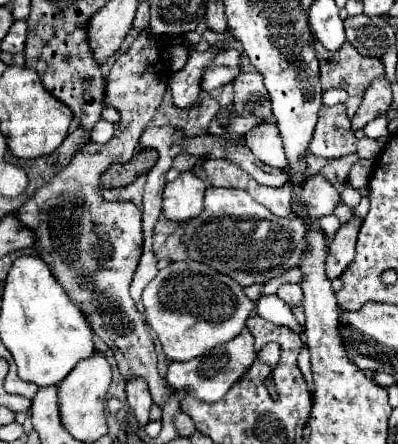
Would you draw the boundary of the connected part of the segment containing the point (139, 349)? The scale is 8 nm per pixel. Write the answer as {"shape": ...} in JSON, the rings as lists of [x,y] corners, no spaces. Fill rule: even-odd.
{"shape":[[[144,31],[142,35],[136,37],[132,47],[124,55],[120,55],[116,59],[116,63],[112,65],[112,71],[110,71],[110,75],[106,79],[106,105],[112,105],[112,107],[116,107],[120,111],[120,123],[118,123],[118,129],[116,129],[114,137],[104,145],[88,141],[74,155],[74,159],[62,169],[62,173],[58,173],[50,183],[40,187],[16,211],[18,221],[24,227],[30,227],[34,237],[38,239],[36,249],[38,249],[40,257],[46,261],[46,265],[50,267],[56,281],[62,285],[62,289],[66,291],[70,301],[80,307],[80,311],[88,319],[92,331],[114,351],[120,375],[124,379],[134,379],[134,377],[146,379],[148,387],[150,387],[150,393],[152,393],[152,399],[158,405],[164,405],[168,401],[168,397],[172,395],[172,389],[166,385],[166,381],[160,379],[160,375],[156,371],[156,351],[154,351],[152,337],[150,337],[148,327],[146,327],[142,315],[138,313],[138,309],[136,309],[136,305],[134,305],[134,301],[130,297],[130,291],[128,291],[132,275],[134,275],[134,271],[138,267],[138,261],[140,261],[140,255],[142,255],[142,211],[132,201],[126,201],[122,205],[104,201],[102,195],[100,195],[100,175],[112,163],[126,163],[126,161],[132,159],[132,155],[134,155],[134,151],[138,147],[138,139],[140,139],[142,131],[148,127],[150,119],[154,117],[156,109],[162,103],[166,83],[160,83],[160,71],[168,69],[168,57],[170,57],[170,47],[166,45],[166,41],[162,41],[158,37],[152,37],[148,31]],[[100,241],[106,241],[110,245],[110,249],[112,249],[106,261],[98,261]]]}

